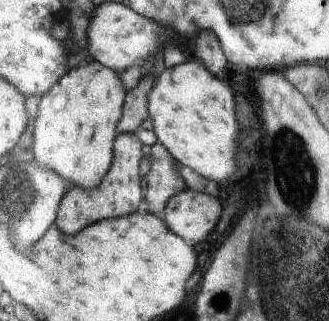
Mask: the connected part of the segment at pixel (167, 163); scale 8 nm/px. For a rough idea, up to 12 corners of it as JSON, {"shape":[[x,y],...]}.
{"shape":[[162,144],[152,146],[145,199],[162,215],[185,191],[179,164]]}

